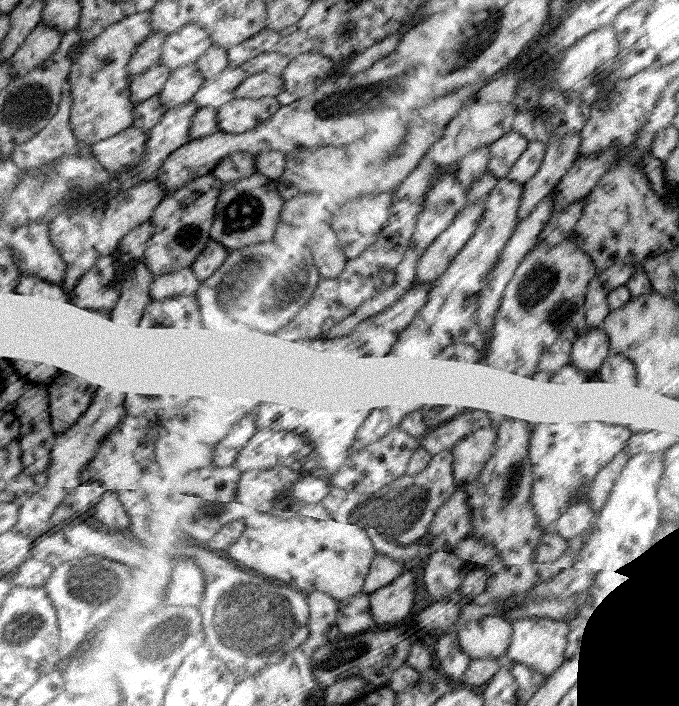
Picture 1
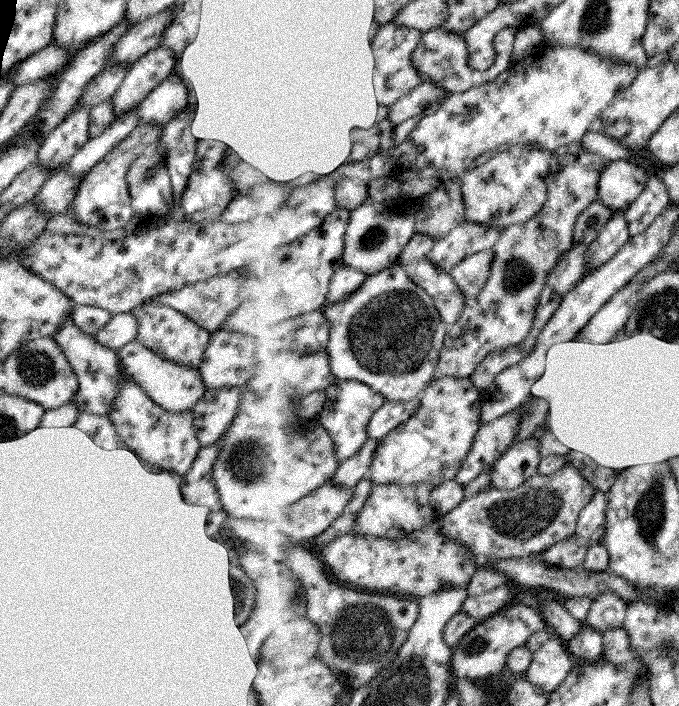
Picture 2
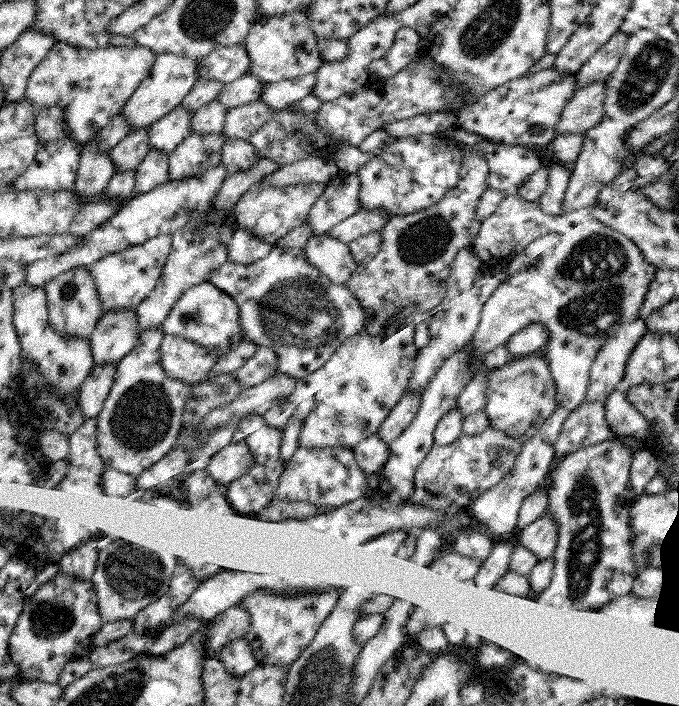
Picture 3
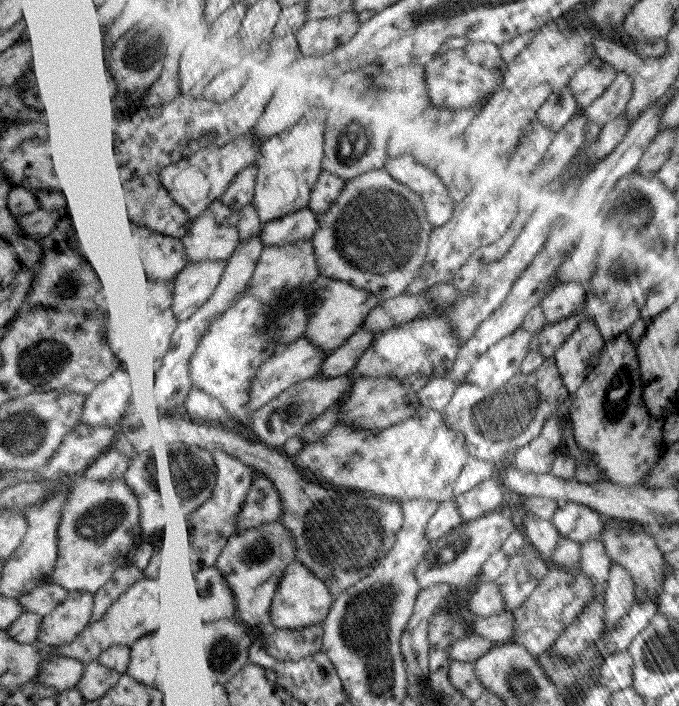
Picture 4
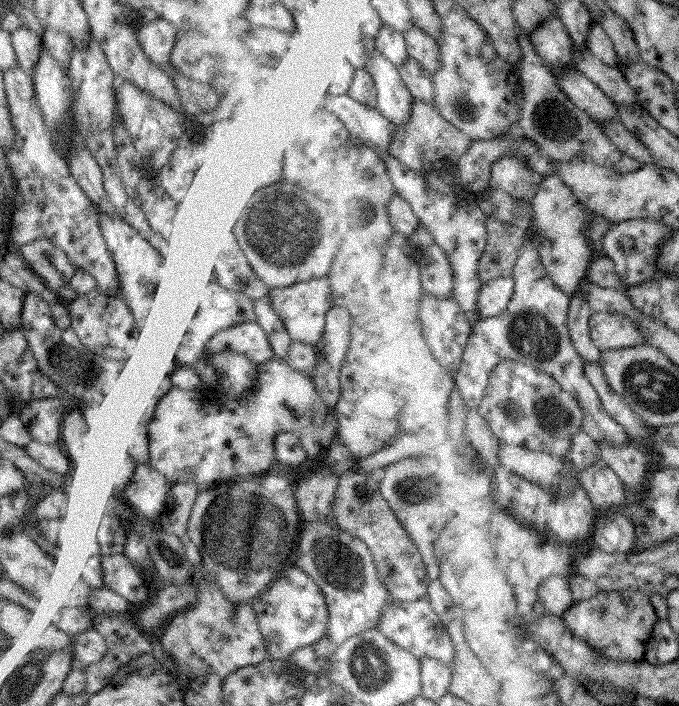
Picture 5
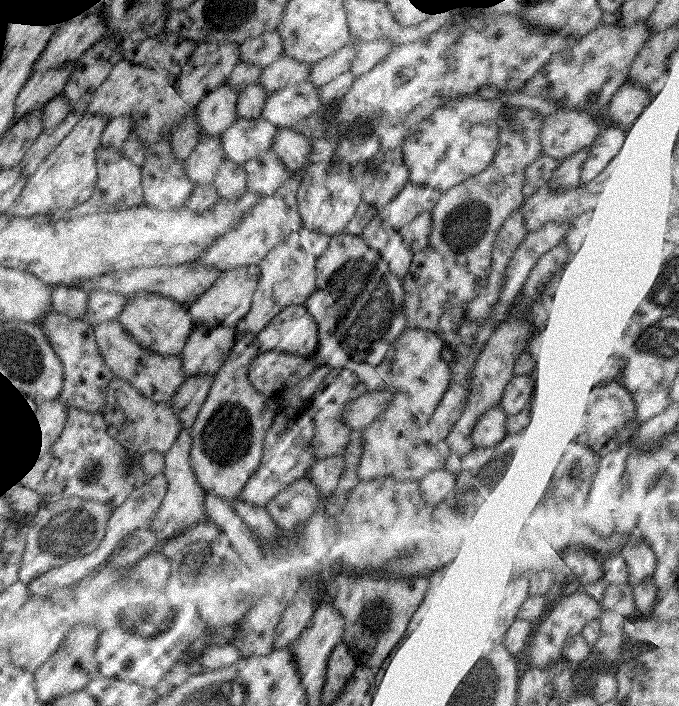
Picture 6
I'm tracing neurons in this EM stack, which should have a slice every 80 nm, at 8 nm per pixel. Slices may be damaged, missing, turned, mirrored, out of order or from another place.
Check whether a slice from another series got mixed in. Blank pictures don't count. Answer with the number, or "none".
none

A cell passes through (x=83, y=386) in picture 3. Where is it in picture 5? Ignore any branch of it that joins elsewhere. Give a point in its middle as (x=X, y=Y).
(x=446, y=329)

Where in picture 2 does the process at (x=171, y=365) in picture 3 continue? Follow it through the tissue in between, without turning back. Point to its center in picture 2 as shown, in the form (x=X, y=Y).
(x=290, y=377)

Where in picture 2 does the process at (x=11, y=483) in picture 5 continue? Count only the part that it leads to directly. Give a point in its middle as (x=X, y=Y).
(x=607, y=613)

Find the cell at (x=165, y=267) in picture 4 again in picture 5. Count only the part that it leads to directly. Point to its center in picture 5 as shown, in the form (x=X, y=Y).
(x=493, y=296)

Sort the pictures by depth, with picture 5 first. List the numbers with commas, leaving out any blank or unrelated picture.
5, 1, 4, 2, 6, 3

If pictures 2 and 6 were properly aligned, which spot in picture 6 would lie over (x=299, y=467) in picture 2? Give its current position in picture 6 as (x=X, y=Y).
(x=284, y=456)

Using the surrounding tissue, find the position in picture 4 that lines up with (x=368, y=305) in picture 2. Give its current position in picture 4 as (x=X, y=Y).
(x=352, y=206)

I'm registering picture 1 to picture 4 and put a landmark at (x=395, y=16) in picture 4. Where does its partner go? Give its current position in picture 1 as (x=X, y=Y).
(x=311, y=103)

